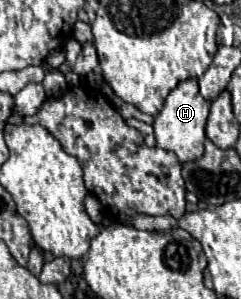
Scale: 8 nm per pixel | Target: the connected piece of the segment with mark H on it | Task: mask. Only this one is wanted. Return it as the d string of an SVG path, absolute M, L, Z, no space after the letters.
M196 79L180 81L180 85L176 85L172 93L168 93L162 111L154 117L156 147L174 151L182 163L198 159L204 153L204 139L206 139L204 127L208 119L208 109L210 109L210 103L200 95L198 81Z

